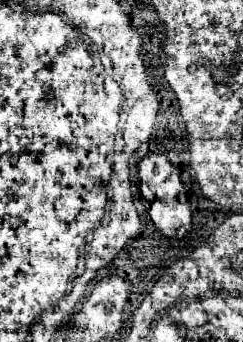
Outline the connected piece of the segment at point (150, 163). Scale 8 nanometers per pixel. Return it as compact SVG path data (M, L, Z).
M162 154L144 156L138 162L138 174L140 174L142 184L146 184L152 190L154 198L156 198L150 204L150 210L148 210L152 222L156 224L156 228L160 228L164 236L184 238L192 228L192 212L190 212L190 204L188 204L188 198L186 198L186 190L180 182L180 176L178 176L178 170L174 168L174 164Z

